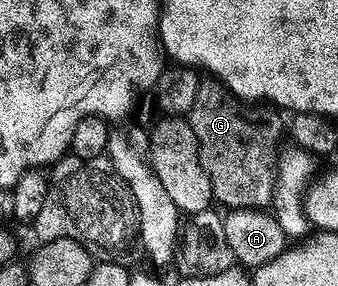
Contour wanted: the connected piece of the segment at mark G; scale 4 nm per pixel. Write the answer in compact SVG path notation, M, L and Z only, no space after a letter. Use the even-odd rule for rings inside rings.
M200 79L197 102L193 102L189 119L193 134L197 134L201 166L205 174L209 174L209 186L216 205L224 204L224 209L227 210L267 210L272 207L275 188L279 182L279 147L283 144L283 136L285 140L285 120L278 115L282 116L278 111L239 99L220 80Z

